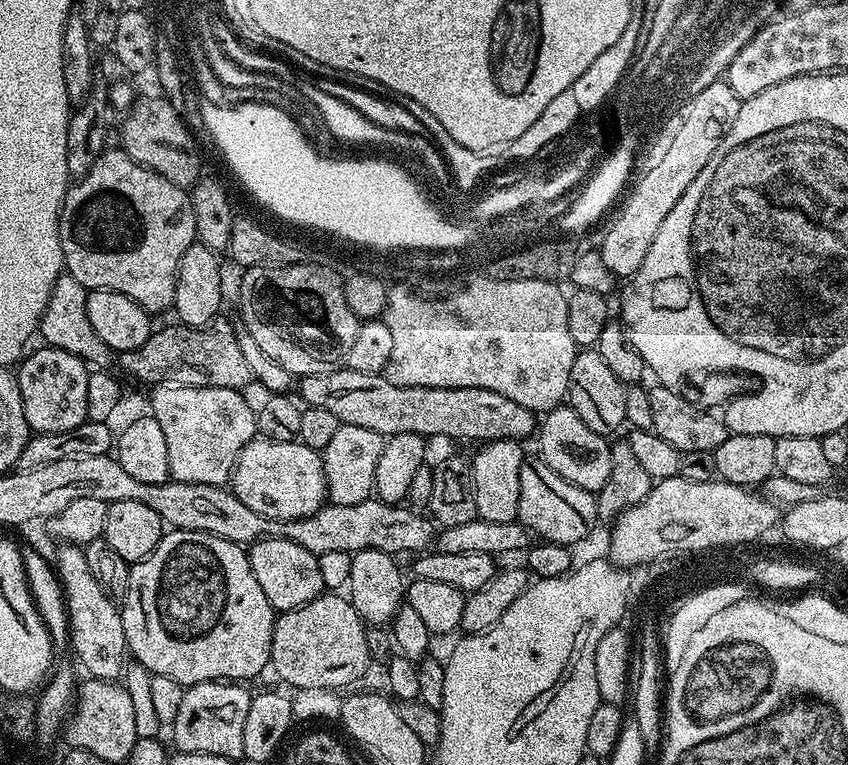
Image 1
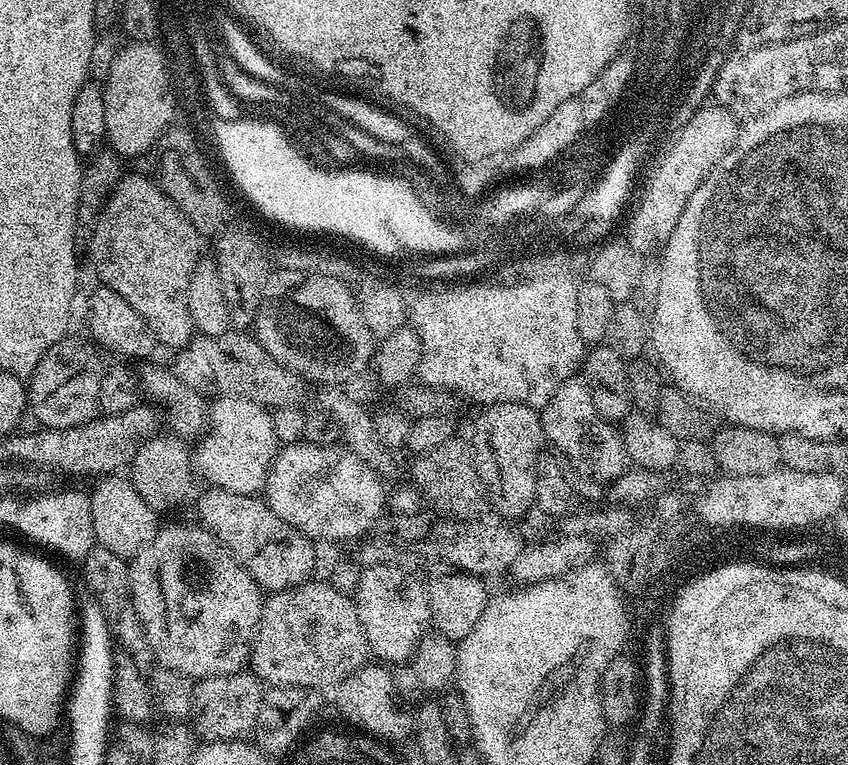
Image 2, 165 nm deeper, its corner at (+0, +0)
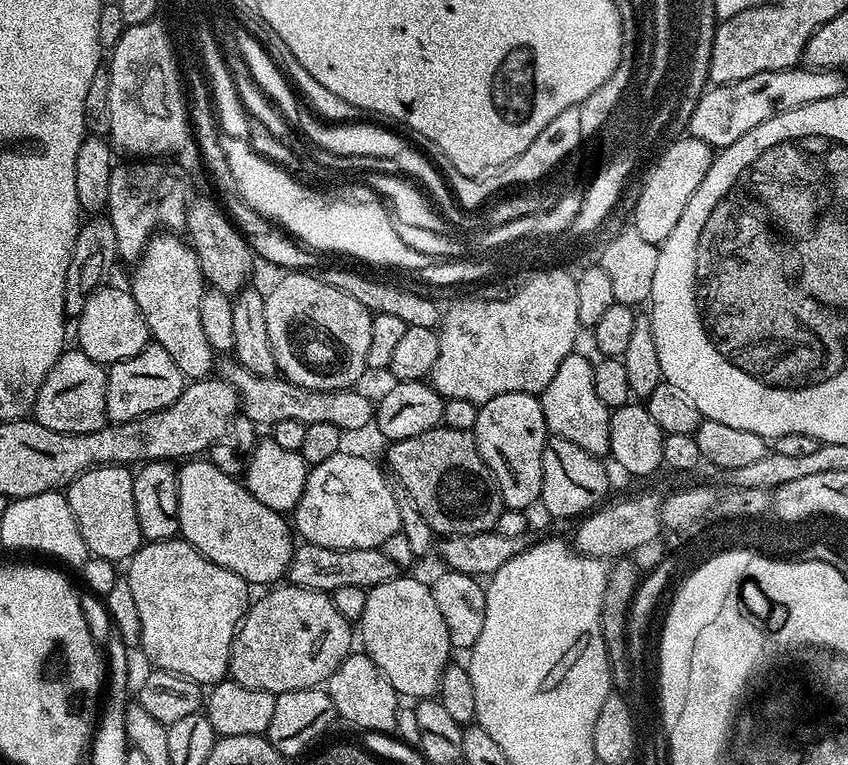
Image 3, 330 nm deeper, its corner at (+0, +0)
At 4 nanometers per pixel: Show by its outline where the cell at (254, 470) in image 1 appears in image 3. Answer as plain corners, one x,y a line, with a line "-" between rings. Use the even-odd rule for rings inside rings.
342,450
309,469
303,498
292,512
297,535
308,544
327,549
383,547
391,534
401,531
401,515
385,471
370,460

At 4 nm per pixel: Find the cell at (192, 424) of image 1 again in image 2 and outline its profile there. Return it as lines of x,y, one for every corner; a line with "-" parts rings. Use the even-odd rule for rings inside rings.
222,396
213,399
208,414
208,431
196,447
192,456
195,469
211,487
247,496
263,493
268,472
278,453
272,413
246,398

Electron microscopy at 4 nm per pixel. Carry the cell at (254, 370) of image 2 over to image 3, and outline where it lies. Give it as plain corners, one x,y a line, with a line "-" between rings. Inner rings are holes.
229,363
226,379
240,395
240,408
256,424
271,426
278,422
302,422
305,426
314,422
327,422
329,426
338,426
345,434
360,432
374,420
374,400
364,392
356,392
355,387
338,390
314,390
303,388
293,380
286,380
279,375
259,376
250,374
241,364

